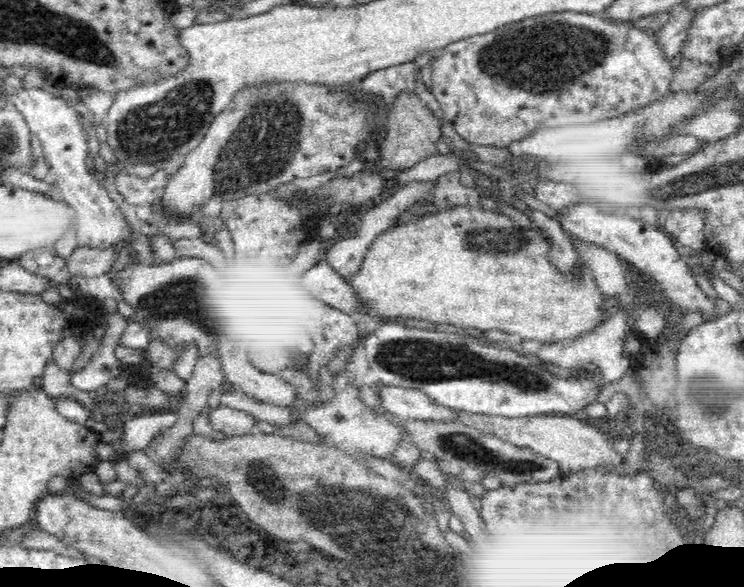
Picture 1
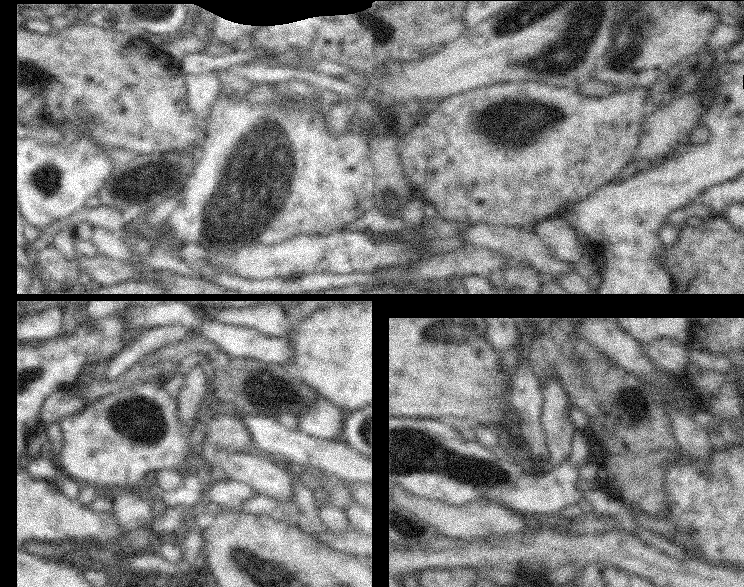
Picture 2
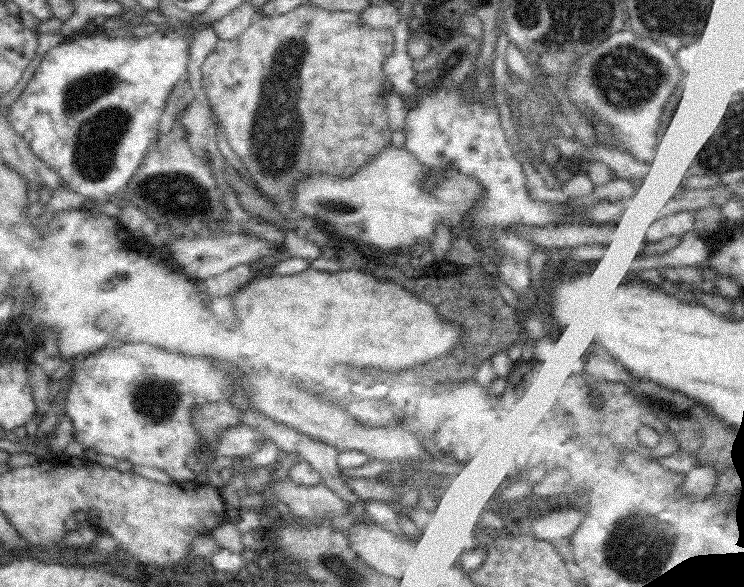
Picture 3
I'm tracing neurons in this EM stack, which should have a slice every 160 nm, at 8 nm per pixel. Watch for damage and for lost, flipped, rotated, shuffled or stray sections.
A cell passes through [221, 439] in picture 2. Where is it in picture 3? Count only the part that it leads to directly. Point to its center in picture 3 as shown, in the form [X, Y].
[210, 420]

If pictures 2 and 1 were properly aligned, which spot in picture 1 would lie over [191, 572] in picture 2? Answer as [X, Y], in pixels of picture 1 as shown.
[225, 506]

